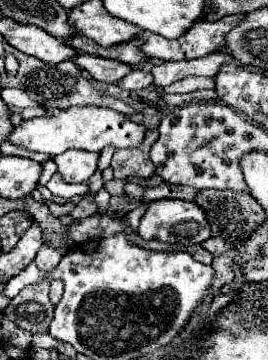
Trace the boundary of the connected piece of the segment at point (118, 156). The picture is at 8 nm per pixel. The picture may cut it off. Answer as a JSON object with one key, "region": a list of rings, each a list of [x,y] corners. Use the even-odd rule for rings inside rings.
{"region":[[[145,130],[145,138],[141,146],[133,150],[117,150],[111,160],[113,176],[115,178],[127,178],[127,176],[149,178],[155,172],[155,166],[149,158],[149,148],[153,146],[157,138],[159,138],[159,130]]]}

